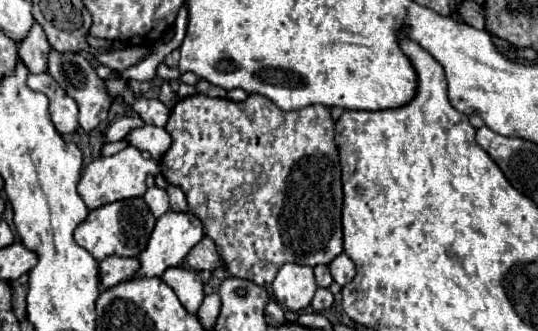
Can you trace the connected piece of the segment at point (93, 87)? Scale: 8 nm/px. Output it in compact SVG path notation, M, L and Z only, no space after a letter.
M50 51L50 57L48 57L48 73L56 79L56 83L76 101L78 105L78 123L84 131L92 131L100 121L106 119L108 115L108 109L110 109L110 95L106 91L106 85L104 81L94 75L94 67L78 53L66 53L66 55L58 55L58 51Z

